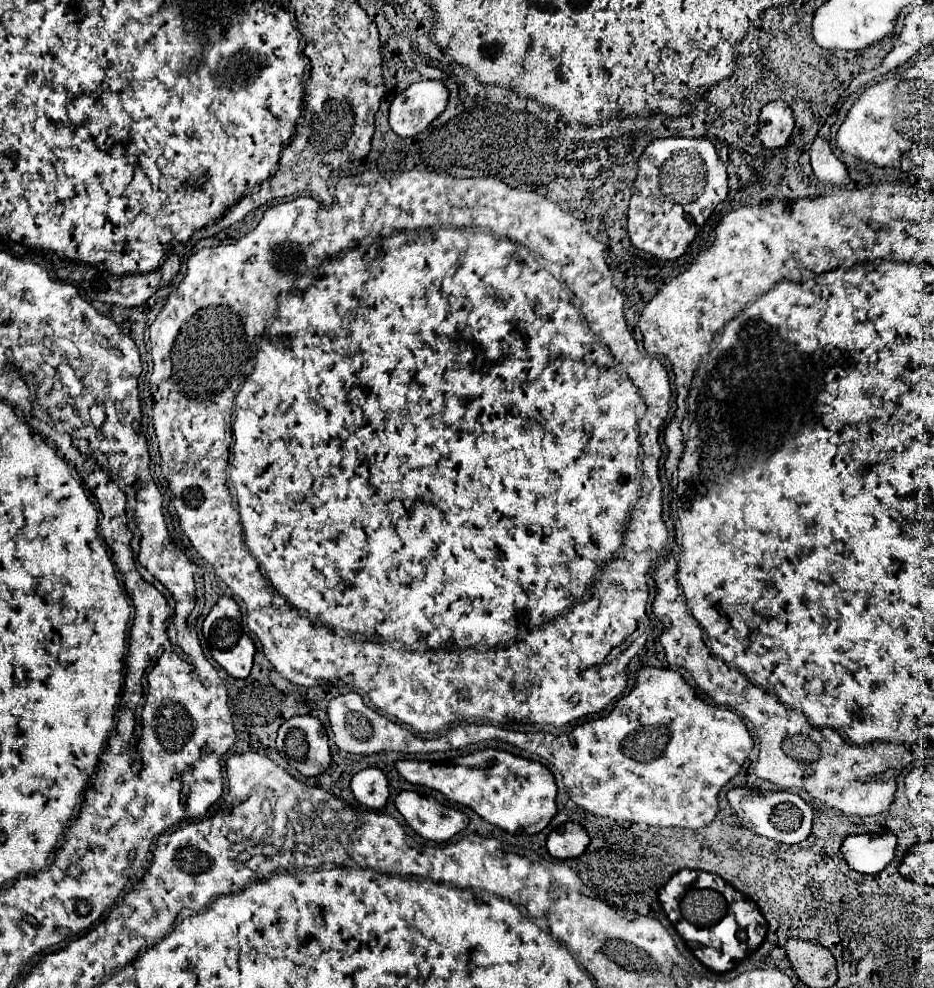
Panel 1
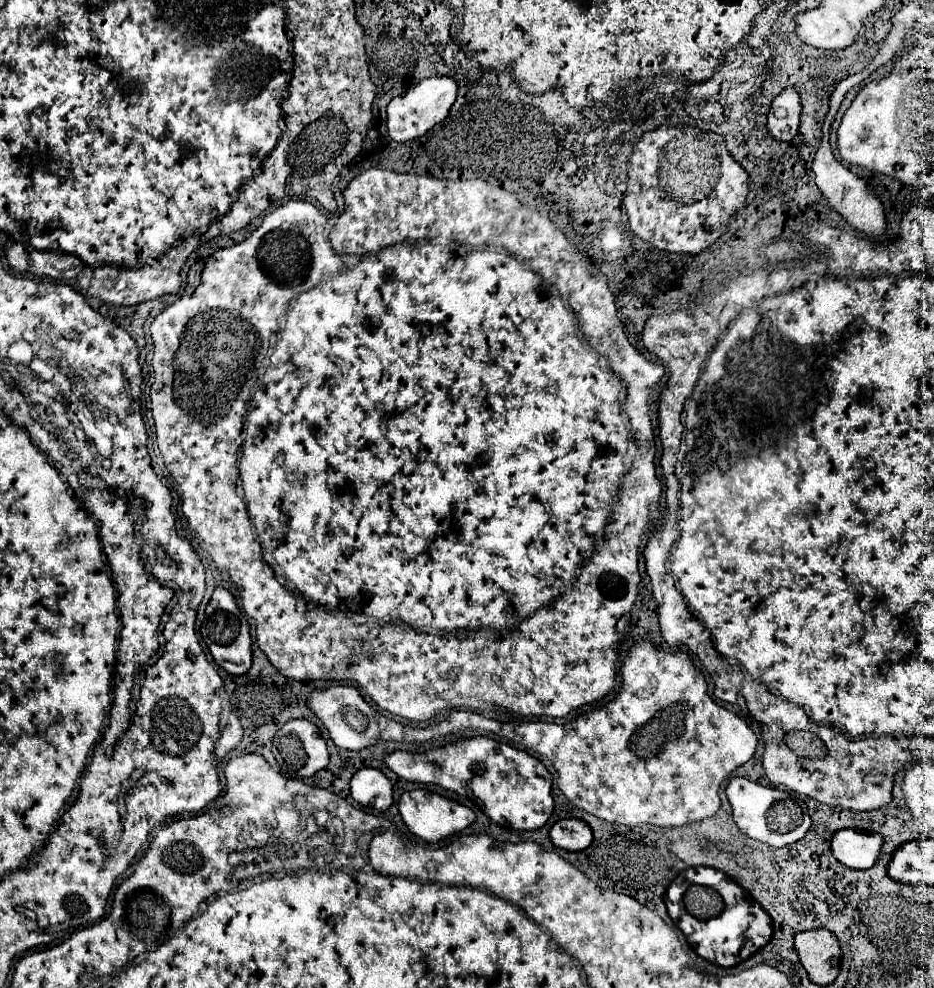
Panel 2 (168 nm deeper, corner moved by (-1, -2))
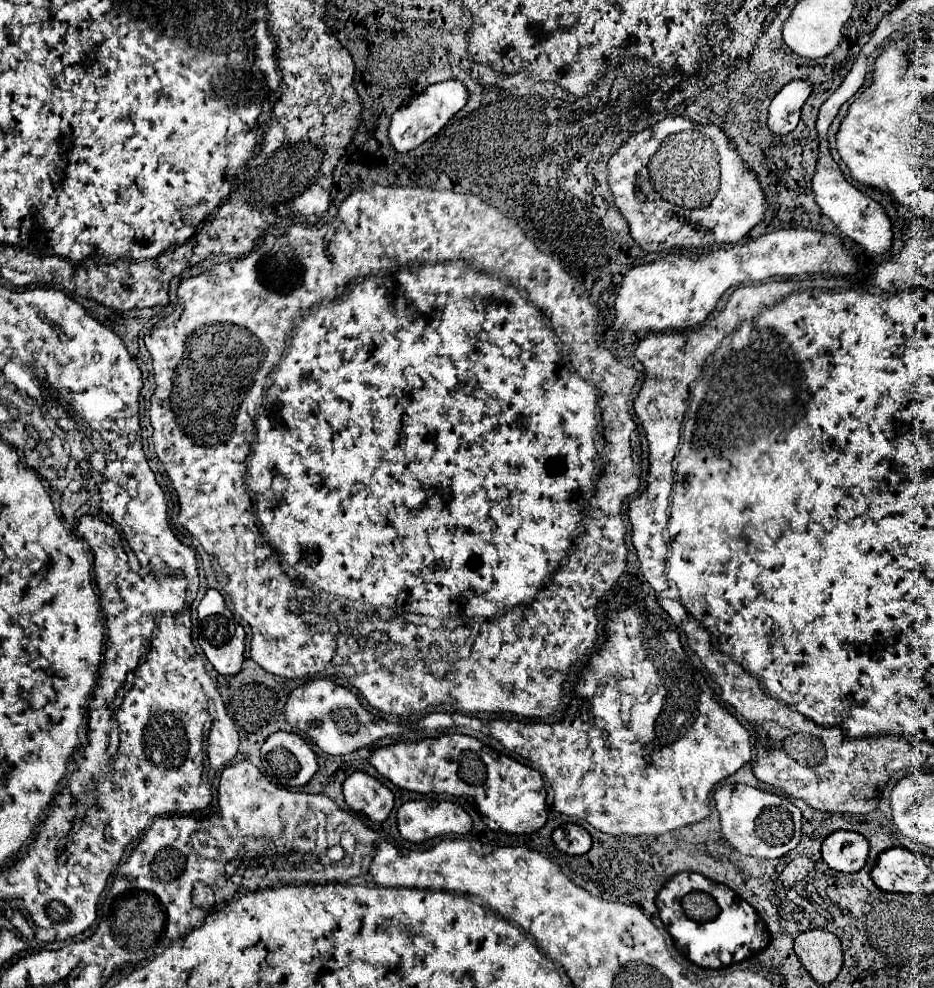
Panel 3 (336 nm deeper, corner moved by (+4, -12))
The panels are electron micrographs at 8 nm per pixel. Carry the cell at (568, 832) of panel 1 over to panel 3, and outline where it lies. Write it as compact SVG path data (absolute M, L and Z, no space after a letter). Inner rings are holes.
M565 823L553 831L553 843L559 851L569 855L583 855L591 849L591 835L575 823Z

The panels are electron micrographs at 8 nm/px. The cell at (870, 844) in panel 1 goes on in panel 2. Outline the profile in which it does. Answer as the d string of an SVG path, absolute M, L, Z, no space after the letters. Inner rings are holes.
M842 829L834 833L832 853L850 869L870 869L882 853L884 837L878 833L866 833L856 829Z

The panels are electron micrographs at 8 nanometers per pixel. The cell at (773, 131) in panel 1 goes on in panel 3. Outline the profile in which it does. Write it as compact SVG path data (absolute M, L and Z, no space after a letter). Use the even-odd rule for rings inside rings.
M795 79L787 83L771 101L769 107L769 129L777 135L791 133L801 117L801 107L809 99L813 87L809 81Z

